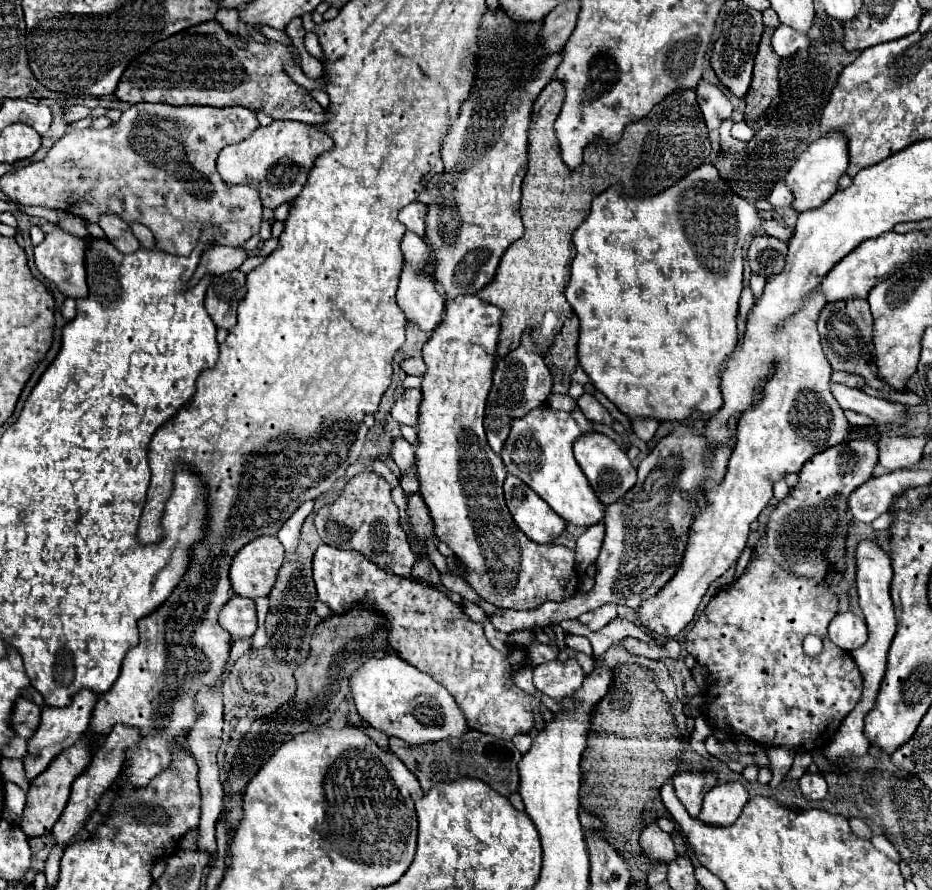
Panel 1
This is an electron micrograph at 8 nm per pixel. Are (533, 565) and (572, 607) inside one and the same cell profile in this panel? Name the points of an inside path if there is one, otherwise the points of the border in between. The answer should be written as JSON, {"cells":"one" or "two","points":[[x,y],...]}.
{"cells":"two","points":[[498,609],[534,610],[548,601],[564,602],[567,598],[579,592]]}

